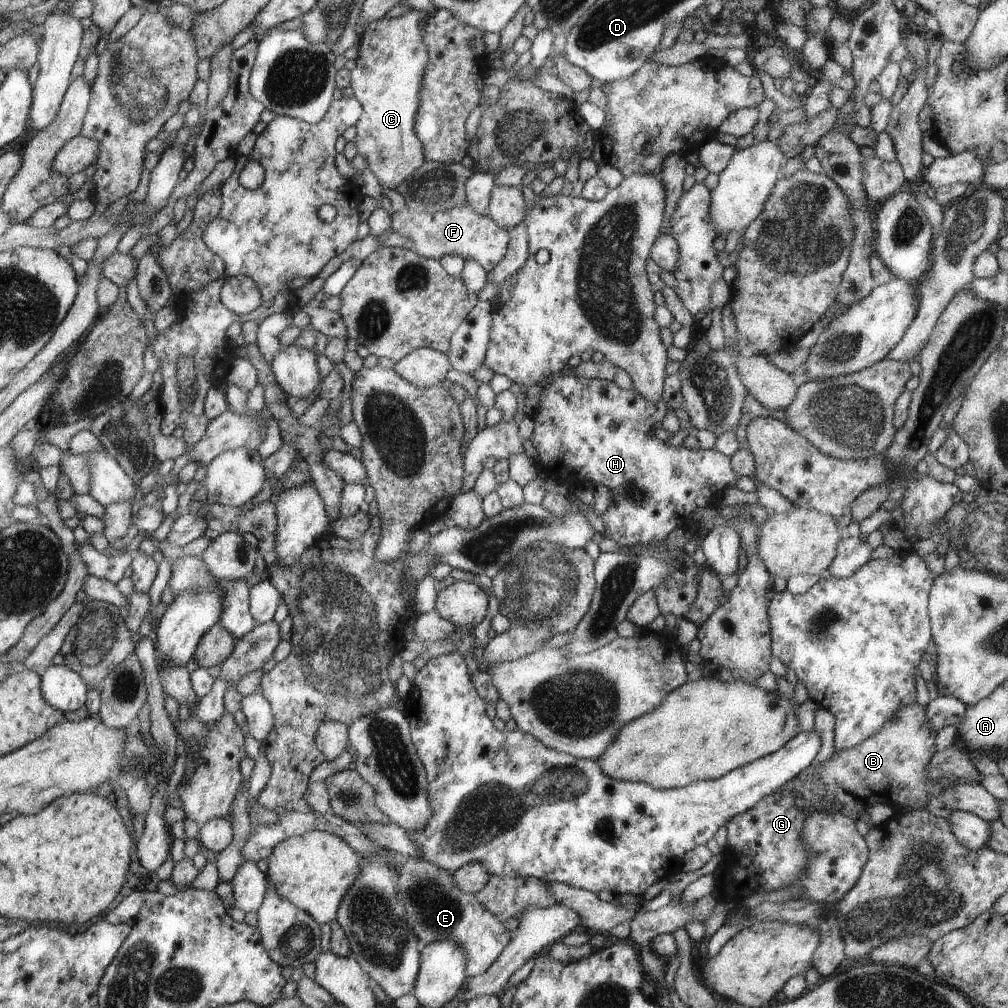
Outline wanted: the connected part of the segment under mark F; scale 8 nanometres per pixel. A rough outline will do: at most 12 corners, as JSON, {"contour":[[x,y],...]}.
{"contour":[[468,202],[391,214],[413,252],[462,256],[490,273],[505,258],[509,230]]}

